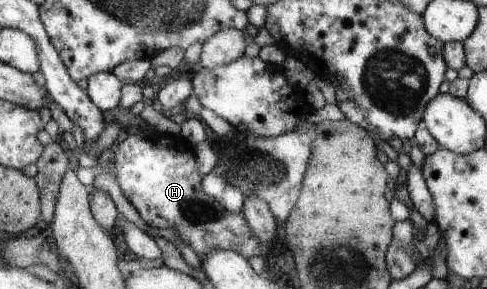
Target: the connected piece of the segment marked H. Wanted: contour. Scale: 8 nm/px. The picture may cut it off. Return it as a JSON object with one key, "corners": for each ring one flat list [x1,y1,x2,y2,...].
{"corners":[[129,131,115,145,115,154,113,175,148,226,174,229,200,259,206,259,216,249,232,250,247,259,262,257,263,246,244,213,230,213,204,193,204,177,198,171,195,148,184,137,162,132,147,138]]}

